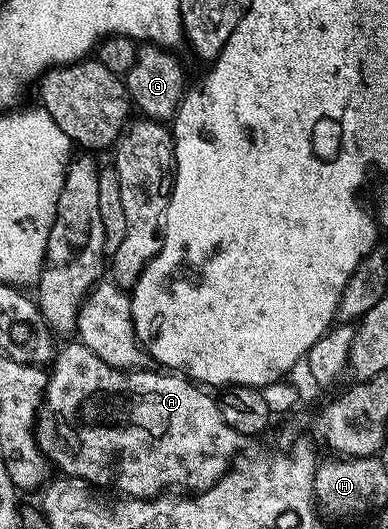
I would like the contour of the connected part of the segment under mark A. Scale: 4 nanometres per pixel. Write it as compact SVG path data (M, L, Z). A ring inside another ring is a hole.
M70 341L70 345L56 350L48 370L45 396L35 418L39 447L56 468L57 465L61 468L64 476L83 479L86 485L98 490L114 489L117 495L129 499L148 499L160 497L166 491L210 489L230 472L235 458L242 452L243 438L227 427L220 404L214 398L212 401L204 388L173 371L152 373L149 367L116 369L80 341Z

